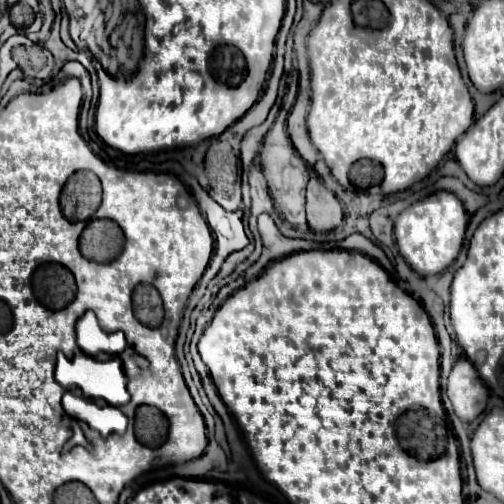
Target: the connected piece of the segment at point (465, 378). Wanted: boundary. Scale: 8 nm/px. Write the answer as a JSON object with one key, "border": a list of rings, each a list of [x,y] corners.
{"border":[[[466,357],[456,361],[448,377],[448,397],[452,401],[454,413],[462,421],[474,421],[486,409],[488,389]]]}

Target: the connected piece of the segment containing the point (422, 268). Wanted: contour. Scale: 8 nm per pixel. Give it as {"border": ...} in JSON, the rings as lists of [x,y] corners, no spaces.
{"border":[[[436,191],[434,195],[412,203],[398,215],[398,221],[394,225],[394,237],[400,255],[408,261],[408,265],[416,273],[420,273],[422,277],[438,275],[446,271],[458,257],[466,225],[468,225],[468,213],[462,201],[452,191]]]}

